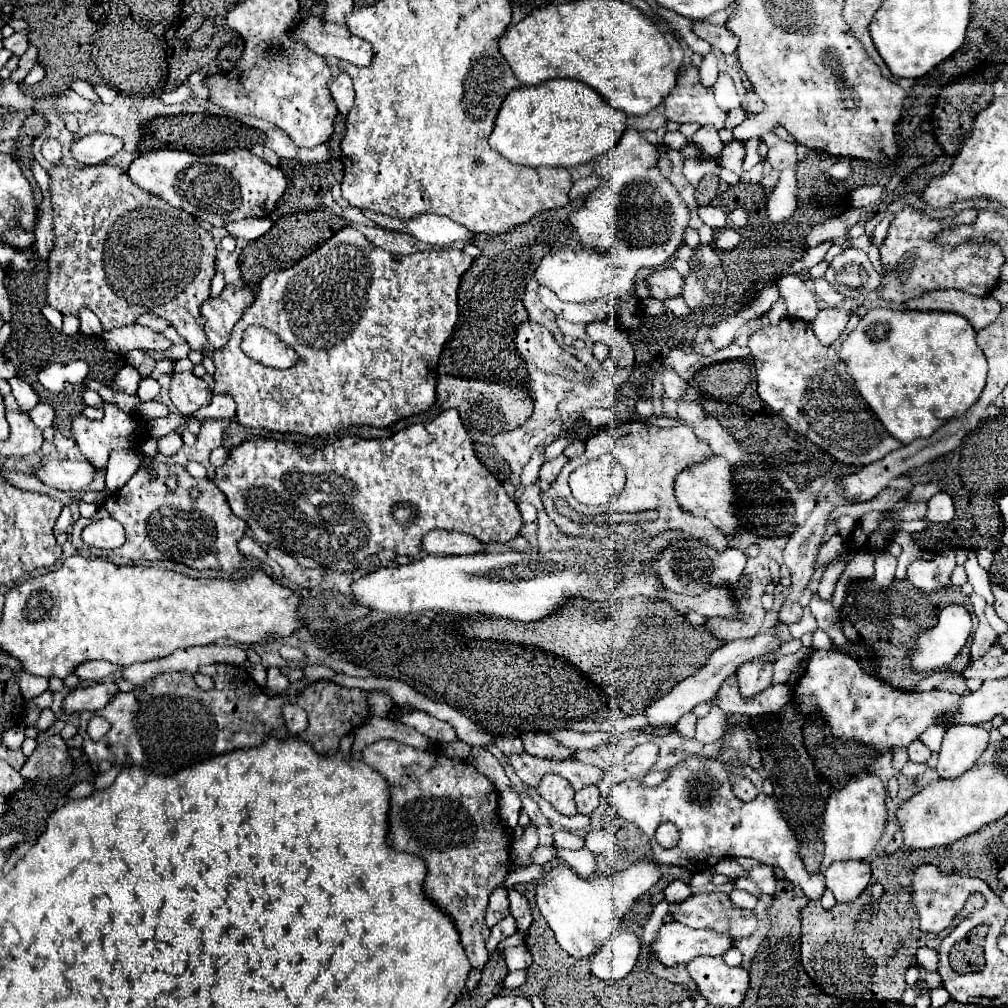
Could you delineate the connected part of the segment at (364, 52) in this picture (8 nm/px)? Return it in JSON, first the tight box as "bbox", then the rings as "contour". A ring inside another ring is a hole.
{"bbox":[292,20,372,66],"contour":[[[304,20],[292,30],[292,40],[300,40],[320,56],[334,56],[356,66],[372,62],[370,42],[354,36],[346,26],[322,20]]]}

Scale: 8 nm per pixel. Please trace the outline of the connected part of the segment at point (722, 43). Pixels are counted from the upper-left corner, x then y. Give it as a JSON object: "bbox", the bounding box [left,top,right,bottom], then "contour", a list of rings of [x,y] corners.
{"bbox":[692,22,738,54],"contour":[[[692,22],[692,28],[700,38],[708,40],[714,50],[720,50],[724,54],[732,54],[738,46],[738,38],[724,26],[712,26],[708,22]]]}

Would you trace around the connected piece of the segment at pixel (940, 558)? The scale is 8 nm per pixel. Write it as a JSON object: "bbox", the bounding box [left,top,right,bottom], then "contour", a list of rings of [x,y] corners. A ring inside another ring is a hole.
{"bbox":[906,548,956,590],"contour":[[[946,548],[936,554],[934,560],[916,558],[908,564],[906,578],[920,590],[938,590],[950,586],[950,572],[956,566],[956,548]]]}

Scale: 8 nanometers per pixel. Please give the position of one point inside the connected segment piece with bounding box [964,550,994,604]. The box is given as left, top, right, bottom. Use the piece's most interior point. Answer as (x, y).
(977, 577)

